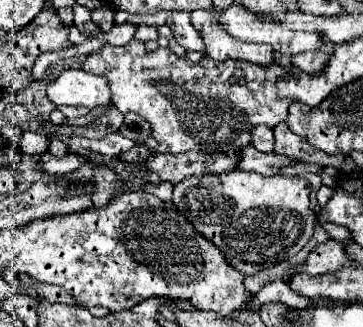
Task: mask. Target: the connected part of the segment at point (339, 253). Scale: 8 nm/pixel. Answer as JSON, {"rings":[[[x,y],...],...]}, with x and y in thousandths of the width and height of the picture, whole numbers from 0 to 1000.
{"rings":[[[906,731],[890,749],[873,749],[868,768],[846,786],[846,804],[807,823],[807,835],[857,835],[857,841],[884,841],[884,835],[912,835],[939,823],[956,804],[956,780],[945,768],[945,749],[923,731]]]}

